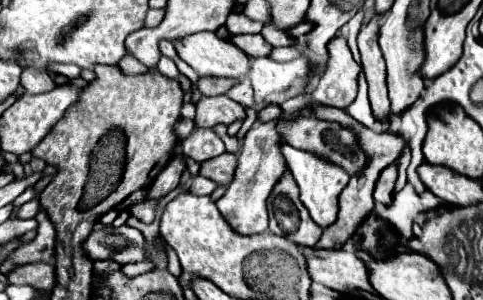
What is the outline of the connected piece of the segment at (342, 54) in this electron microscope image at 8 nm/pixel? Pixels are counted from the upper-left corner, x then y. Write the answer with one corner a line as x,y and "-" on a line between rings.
336,35
334,41
330,41
330,49
328,49
328,67
318,83
318,87
314,91
300,94
280,104
284,112
293,114
301,111
303,107
311,104
330,105
330,107
338,107
338,109
346,109
354,97
356,97
356,87
358,87
358,73
360,73
360,63
354,61
354,55
348,47
346,37

